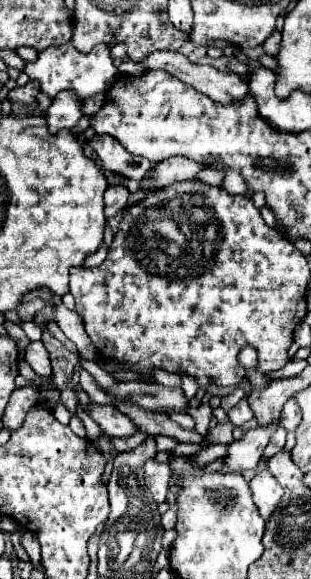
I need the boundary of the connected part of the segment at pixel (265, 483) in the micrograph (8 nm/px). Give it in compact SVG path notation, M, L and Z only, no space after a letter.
M262 469L254 475L254 479L250 481L250 489L252 489L252 499L258 507L258 513L262 515L264 521L268 521L276 505L280 503L284 489L268 469Z

